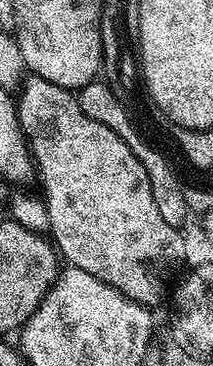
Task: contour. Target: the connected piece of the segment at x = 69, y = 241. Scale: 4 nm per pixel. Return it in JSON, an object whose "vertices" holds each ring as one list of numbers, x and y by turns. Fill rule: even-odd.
{"vertices":[[34,76,28,77,18,91,17,109,19,112,19,126,23,130,27,145,31,148,31,157,35,164,37,178,43,181,41,197,47,203,49,224,51,225,50,237,53,239,53,245,61,255,62,261,81,268,81,272,89,272,89,276,97,276,97,280,117,288,117,292,121,292,129,300,148,308,155,308,155,305,163,297,168,297,169,291,177,278,175,273,178,272,179,265,184,265,186,244,184,235,176,227,165,224,165,219,160,215,157,203,153,200,153,188,149,184,149,176,145,172,141,160,137,160,137,156,133,156,133,152,129,152,129,144,125,144,125,140,121,140,121,136,117,136,117,132,113,132,105,124,97,124,97,120,89,120,89,116,85,116,85,112,81,112,76,95,71,94,69,90,61,88,57,84,49,84,49,80]]}

